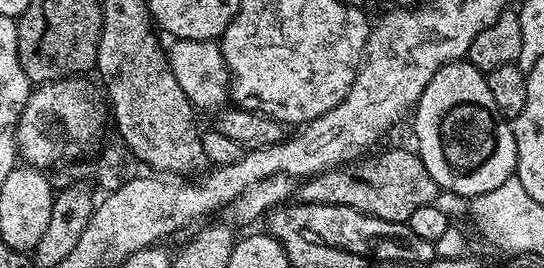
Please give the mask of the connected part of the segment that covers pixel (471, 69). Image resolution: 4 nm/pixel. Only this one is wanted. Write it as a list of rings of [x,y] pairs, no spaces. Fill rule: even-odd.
[[[461,60],[438,68],[417,100],[415,114],[415,149],[441,191],[465,194],[471,200],[515,175],[516,137],[509,119],[494,104],[485,71],[473,62]]]

